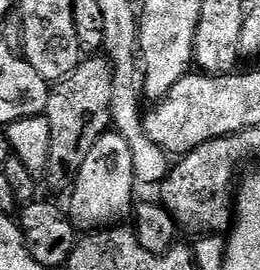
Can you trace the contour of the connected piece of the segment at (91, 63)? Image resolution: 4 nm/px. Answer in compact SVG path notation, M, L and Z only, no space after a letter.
M85 57L67 78L49 92L44 117L51 125L51 157L43 176L53 191L68 192L77 179L83 161L87 161L95 141L110 130L112 65L105 57Z

